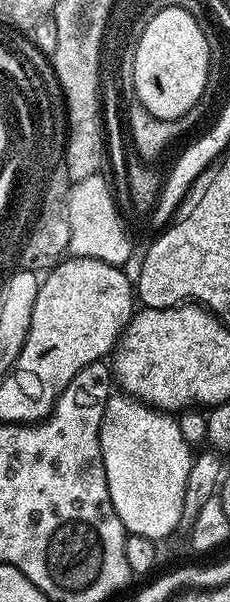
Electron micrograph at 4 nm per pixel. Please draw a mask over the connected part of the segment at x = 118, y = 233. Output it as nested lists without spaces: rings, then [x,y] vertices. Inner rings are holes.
[[[98,174],[78,180],[70,190],[70,211],[72,221],[70,226],[70,242],[68,251],[73,256],[86,256],[99,262],[107,262],[125,266],[129,255],[133,252],[133,240],[117,213],[117,204],[113,201],[113,192],[104,175]]]

